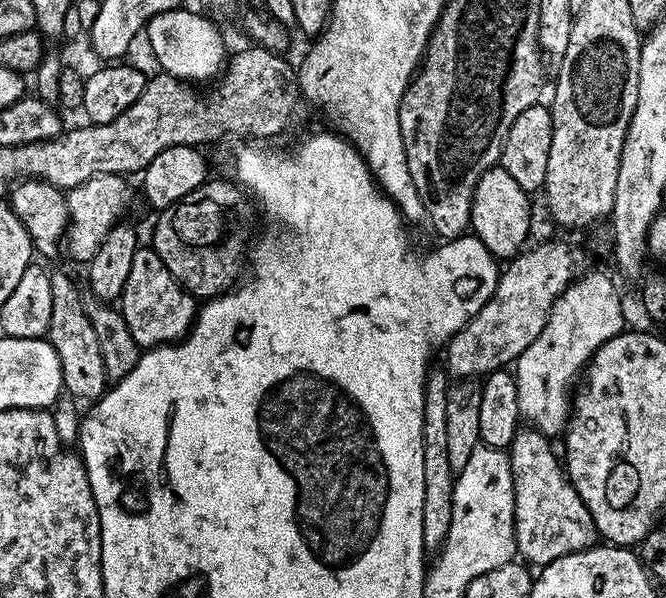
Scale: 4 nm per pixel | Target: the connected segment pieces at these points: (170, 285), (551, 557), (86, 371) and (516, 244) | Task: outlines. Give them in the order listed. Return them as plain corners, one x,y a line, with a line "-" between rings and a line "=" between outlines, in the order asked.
140,246
130,265
130,278
126,278
124,293
118,301
118,311
126,318
126,326
130,328
134,342
147,350
183,340
192,331
198,300
173,278
170,270
166,270
162,258
158,258
152,247
=
524,426
521,427
519,432
517,432
510,449
514,484
514,502
516,503
514,506
514,534
516,535
516,551
521,557
523,555
525,556
523,559
527,561
529,565
536,564
535,566
543,566
545,564
549,564
550,562
554,562
558,558
562,558
571,552
581,552
583,548
591,548
598,540
596,523
592,521
590,510
586,510
586,506
582,502
582,498
578,494
578,490
574,490
574,486
568,480
567,471
565,471
562,467
561,457
558,455
557,449
556,452
552,449
552,444
553,441
549,439
549,437
542,435
542,433
536,431
536,429
531,426
=
53,271
50,275
50,326
46,337
50,346
54,346
54,354
58,354
60,363
60,382
65,393
77,396
80,400
95,402
104,395
110,381
106,378
106,366
102,362
102,350
98,350
98,334
94,334
94,326
84,310
82,292
64,272
=
497,166
482,174
474,190
470,228
493,256
515,257
529,243
527,240
528,231
532,228
532,208
528,205
528,200
529,193
524,192
522,186
518,186
518,182
514,182
514,178
510,178
504,168

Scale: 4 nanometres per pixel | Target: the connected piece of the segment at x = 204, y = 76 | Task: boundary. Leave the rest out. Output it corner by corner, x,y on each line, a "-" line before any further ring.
184,10
160,13
147,23
146,36
147,34
148,44
167,75
176,76
185,82
211,81
219,77
226,60
224,40
206,17

